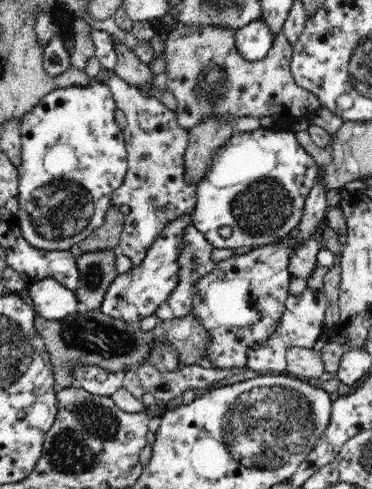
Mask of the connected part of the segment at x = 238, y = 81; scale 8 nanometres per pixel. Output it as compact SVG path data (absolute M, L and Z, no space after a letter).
M178 20L171 33L165 36L164 55L168 64L167 92L177 101L176 121L180 127L189 130L208 116L230 116L232 121L237 117L260 117L285 113L294 117L312 118L323 106L316 94L299 86L291 75L290 63L293 45L283 33L277 37L277 42L264 59L248 61L236 48L236 30L228 26L212 26L204 24L200 27L184 24Z

